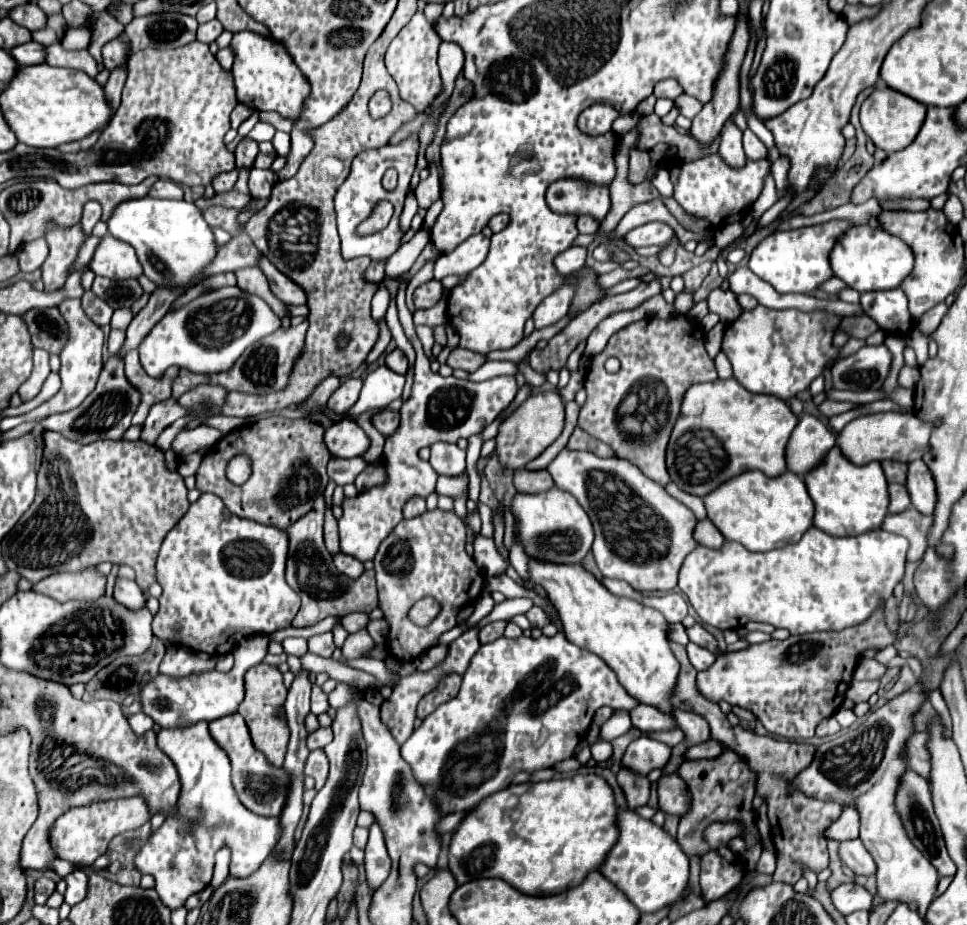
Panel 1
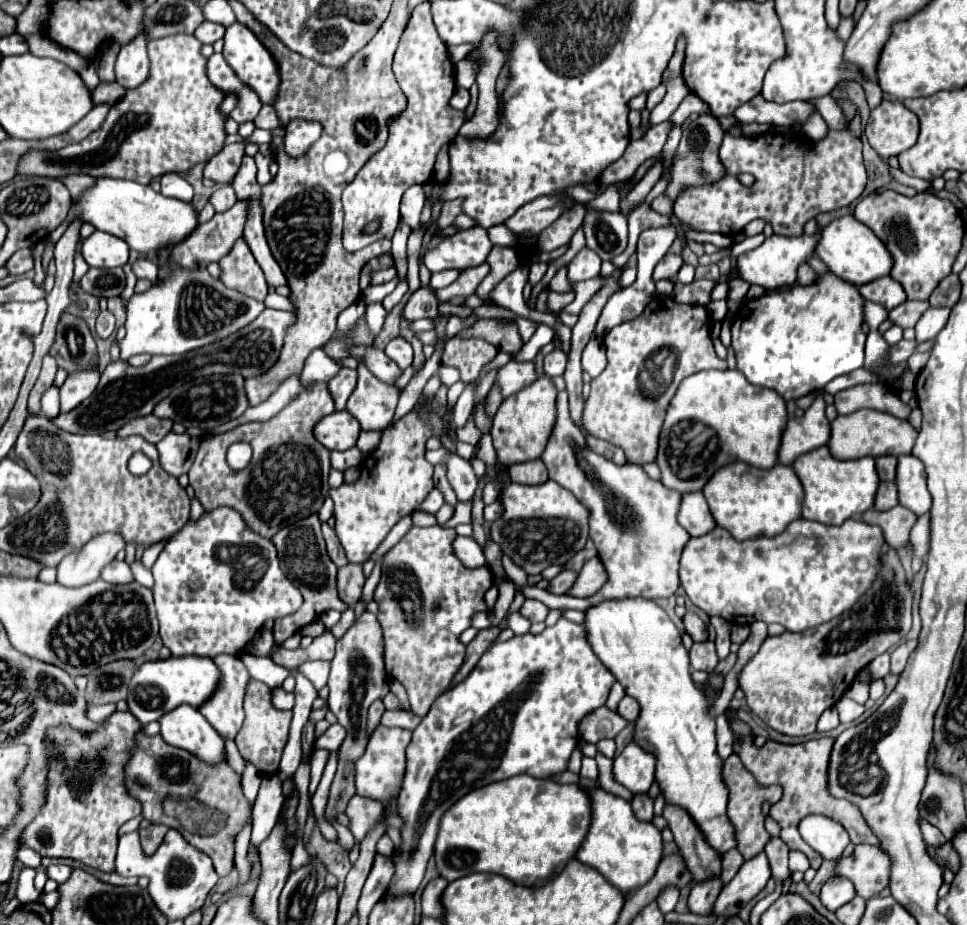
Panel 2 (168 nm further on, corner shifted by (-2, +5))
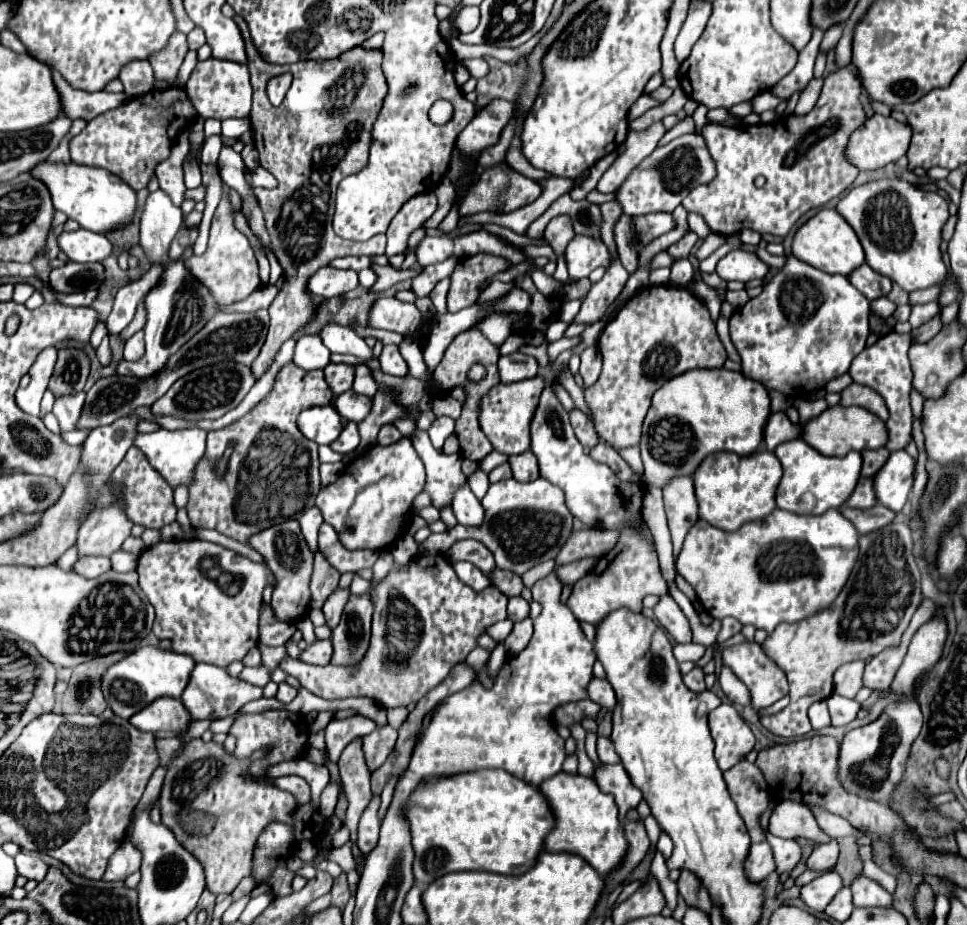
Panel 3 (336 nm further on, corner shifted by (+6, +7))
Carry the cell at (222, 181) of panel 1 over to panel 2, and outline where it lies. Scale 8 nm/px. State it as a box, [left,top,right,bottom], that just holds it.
[204,142,246,184]

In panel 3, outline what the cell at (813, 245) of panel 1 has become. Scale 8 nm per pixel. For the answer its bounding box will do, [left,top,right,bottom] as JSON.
[716,250,768,280]

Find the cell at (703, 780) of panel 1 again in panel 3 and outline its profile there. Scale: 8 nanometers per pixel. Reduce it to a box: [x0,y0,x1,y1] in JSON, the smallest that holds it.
[724,758,768,844]

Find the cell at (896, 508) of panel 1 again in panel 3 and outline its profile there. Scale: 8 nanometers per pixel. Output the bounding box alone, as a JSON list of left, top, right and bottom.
[846,478,876,508]

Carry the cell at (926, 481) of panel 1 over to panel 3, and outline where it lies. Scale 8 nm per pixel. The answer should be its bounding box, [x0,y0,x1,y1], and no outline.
[874,450,914,512]

